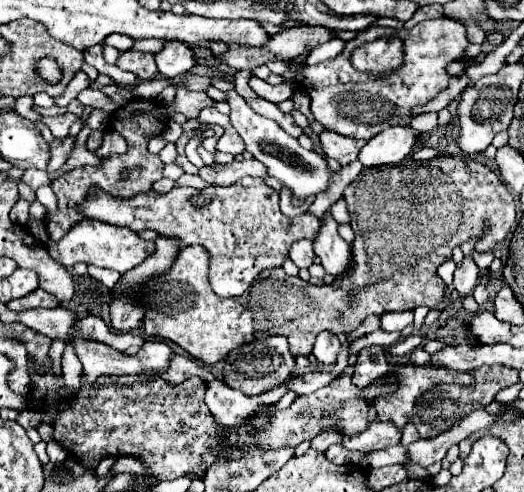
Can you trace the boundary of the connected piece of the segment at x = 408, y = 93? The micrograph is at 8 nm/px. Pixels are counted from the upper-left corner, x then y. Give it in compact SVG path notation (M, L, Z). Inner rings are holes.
M447 16L425 20L411 30L371 26L355 40L349 40L347 48L335 60L303 68L305 92L311 98L311 112L315 120L327 130L341 132L341 136L349 138L371 140L389 126L407 126L413 118L415 106L425 106L449 86L451 74L447 72L447 66L463 58L469 44L471 42L467 38L465 26ZM381 36L395 36L405 44L405 62L401 64L401 68L381 78L355 70L351 64L351 52Z

